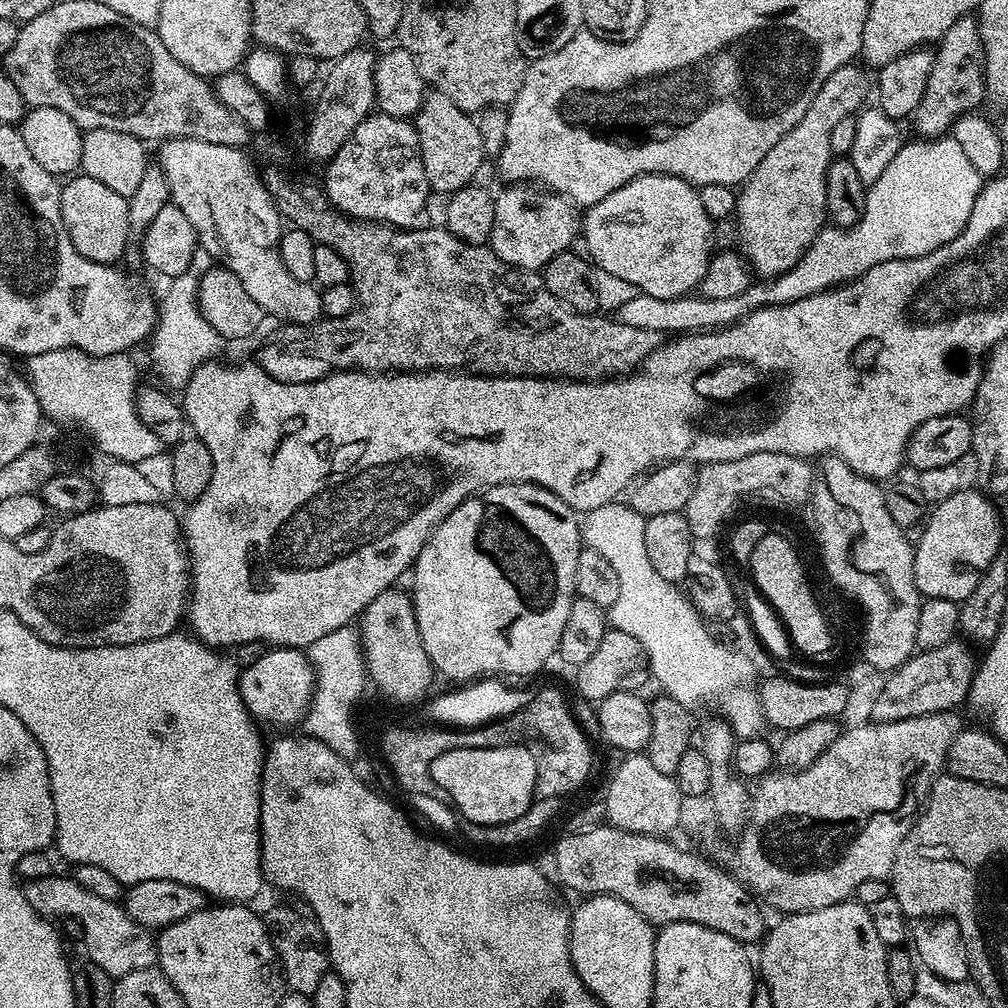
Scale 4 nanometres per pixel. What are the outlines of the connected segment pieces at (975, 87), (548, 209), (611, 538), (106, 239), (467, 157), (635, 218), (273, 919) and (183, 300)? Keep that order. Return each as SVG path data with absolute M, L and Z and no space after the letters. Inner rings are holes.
M969 14L954 22L938 41L934 55L934 70L930 70L926 94L922 94L922 102L918 102L918 110L910 118L910 124L916 127L915 135L926 140L947 137L959 116L971 113L979 109L976 107L980 103L985 103L984 43L977 19Z
M516 182L504 193L495 197L494 206L494 226L490 239L492 253L502 262L506 262L515 268L524 268L527 272L543 270L558 254L569 251L572 244L578 240L578 212L571 200L561 196L559 192L545 190L540 186L525 186L523 183Z
M613 502L606 506L598 506L587 513L582 520L583 543L587 547L598 550L598 554L602 554L602 558L606 558L606 562L610 562L610 566L614 566L615 572L618 573L618 602L614 602L614 606L607 609L611 627L626 630L626 634L638 638L638 642L646 646L646 654L652 667L651 675L664 687L661 689L667 695L673 696L690 710L695 709L695 704L708 704L713 700L720 707L719 715L740 740L759 737L763 733L760 731L766 728L766 721L760 709L758 675L756 676L755 666L742 653L727 648L722 644L724 642L709 634L705 621L693 608L687 595L677 585L666 582L666 578L661 578L655 572L650 557L646 554L645 517L637 514L627 503L620 503Z
M76 174L61 187L60 205L66 234L70 234L70 242L74 242L74 248L78 254L82 254L82 258L90 258L90 262L95 264L115 265L120 262L116 260L123 258L130 243L127 196L114 194L114 190L94 178Z
M432 90L425 95L414 117L414 127L420 143L422 166L426 170L426 182L433 193L451 194L477 179L476 171L486 160L479 126L469 113L458 110L446 94Z
M639 176L630 182L626 182L626 186L622 186L618 190L614 190L614 194L606 194L606 198L602 198L602 202L591 205L587 209L588 212L582 216L582 244L588 247L587 255L590 257L591 263L597 268L606 270L607 273L614 274L615 277L622 278L623 281L630 282L636 286L639 293L650 295L653 298L678 298L695 293L699 289L702 278L708 272L708 261L714 255L714 222L706 214L705 207L702 206L702 198L699 191L693 185L686 183L682 178L677 176Z
M276 904L268 913L263 913L264 929L280 962L280 970L288 992L297 992L299 996L311 997L318 987L322 974L330 971L328 943L320 925L307 911L299 912L288 904ZM305 912L305 913L304 913Z
M198 254L192 259L191 269L171 277L168 293L158 304L158 319L156 330L150 337L152 344L152 372L159 383L168 390L180 390L191 380L198 366L208 364L217 359L220 351L226 347L224 337L218 334L206 322L204 313L200 310L200 278L208 271L210 260L207 255Z

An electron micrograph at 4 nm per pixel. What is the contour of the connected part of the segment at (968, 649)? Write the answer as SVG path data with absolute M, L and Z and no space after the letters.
M957 638L946 642L946 646L937 646L925 652L917 651L911 655L885 679L875 701L873 721L885 724L959 709L959 704L963 705L967 701L972 679L976 676L978 656L972 652L975 652L973 645Z

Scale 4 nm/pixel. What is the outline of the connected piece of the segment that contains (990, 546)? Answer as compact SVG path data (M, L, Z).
M975 487L950 494L950 498L935 505L926 517L922 540L914 545L914 582L921 597L963 602L978 586L978 578L982 578L990 562L1001 555L1000 527L997 505Z

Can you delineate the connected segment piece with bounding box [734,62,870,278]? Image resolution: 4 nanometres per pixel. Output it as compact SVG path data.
M856 62L843 64L841 68L834 70L834 74L830 74L830 78L822 82L822 90L814 94L814 102L806 110L806 114L802 114L800 121L786 134L782 134L782 138L778 138L778 143L770 149L770 154L766 154L766 158L758 162L756 169L739 189L734 217L736 228L740 232L738 248L748 261L749 269L757 277L771 278L786 274L800 261L802 254L806 254L820 229L825 227L828 211L826 176L834 159L830 150L830 134L836 123L842 122L842 118L856 116L865 107L864 99L870 96L870 76L868 80L867 71L869 72L867 67Z

